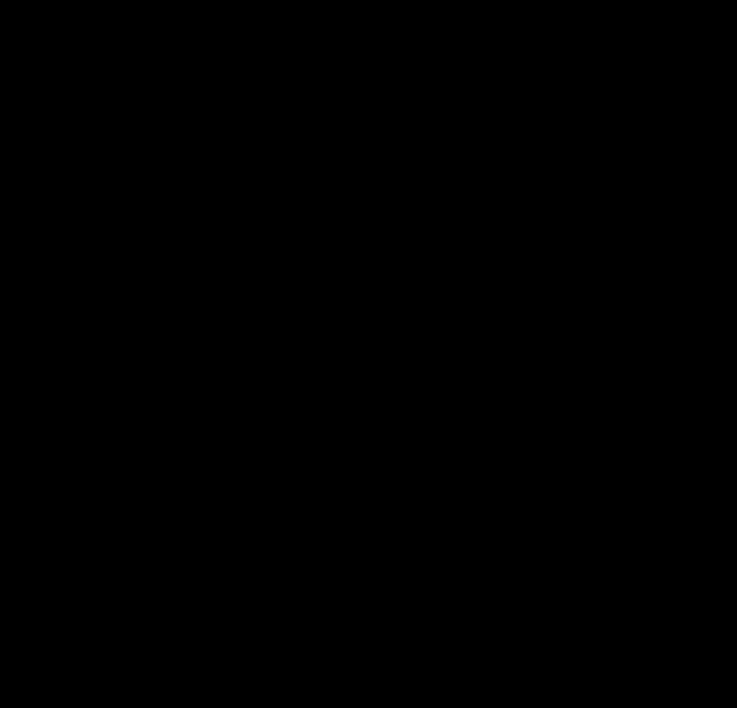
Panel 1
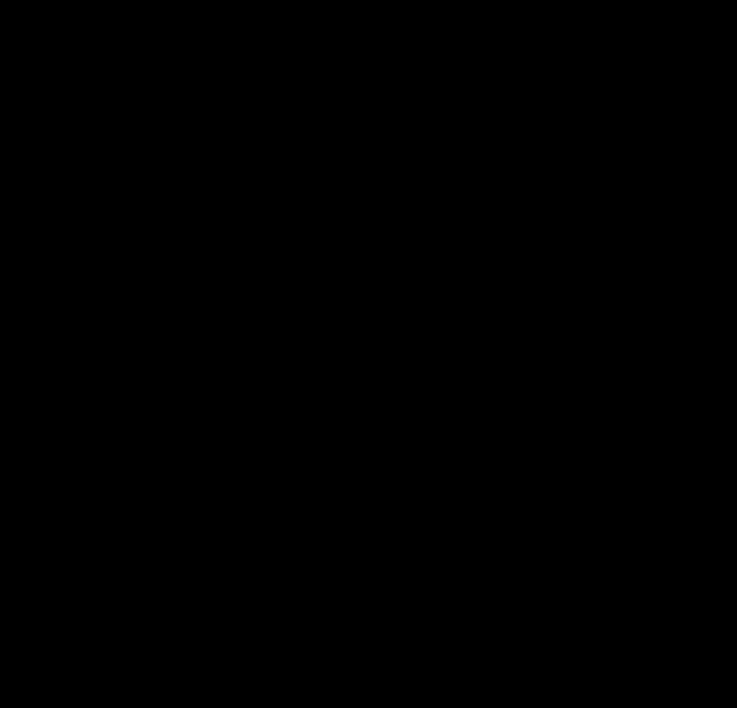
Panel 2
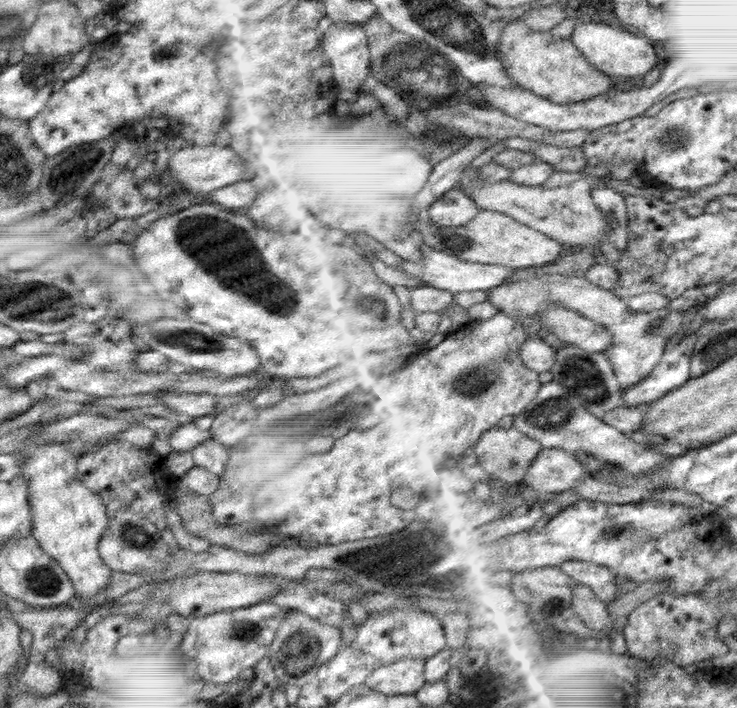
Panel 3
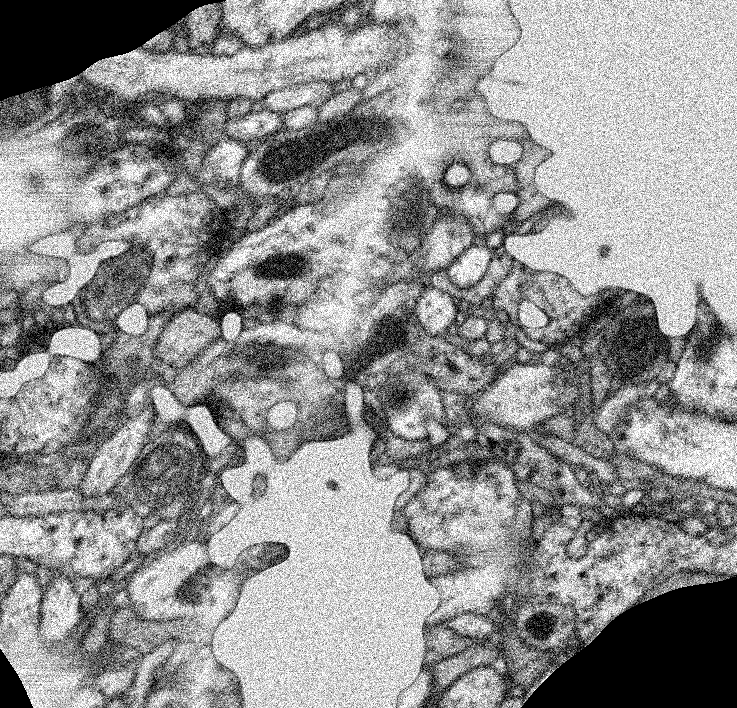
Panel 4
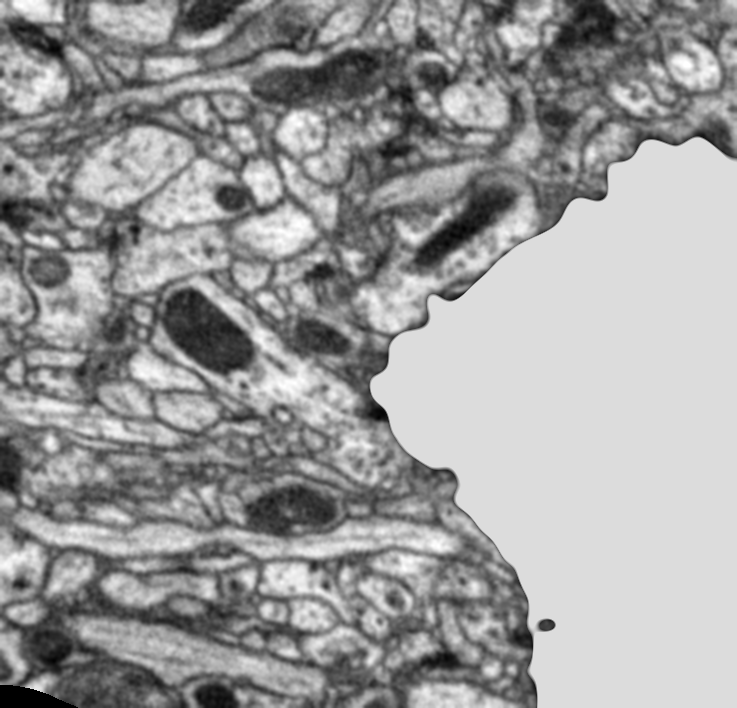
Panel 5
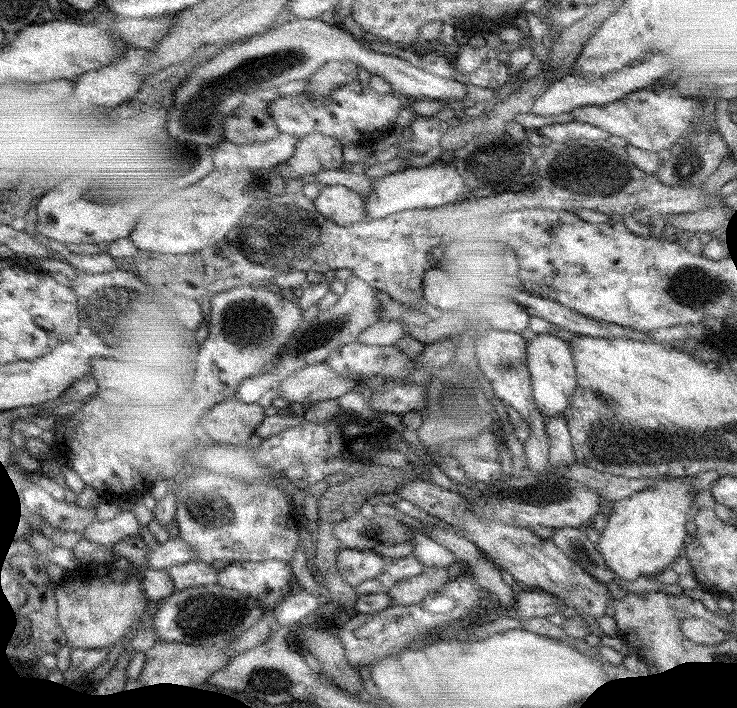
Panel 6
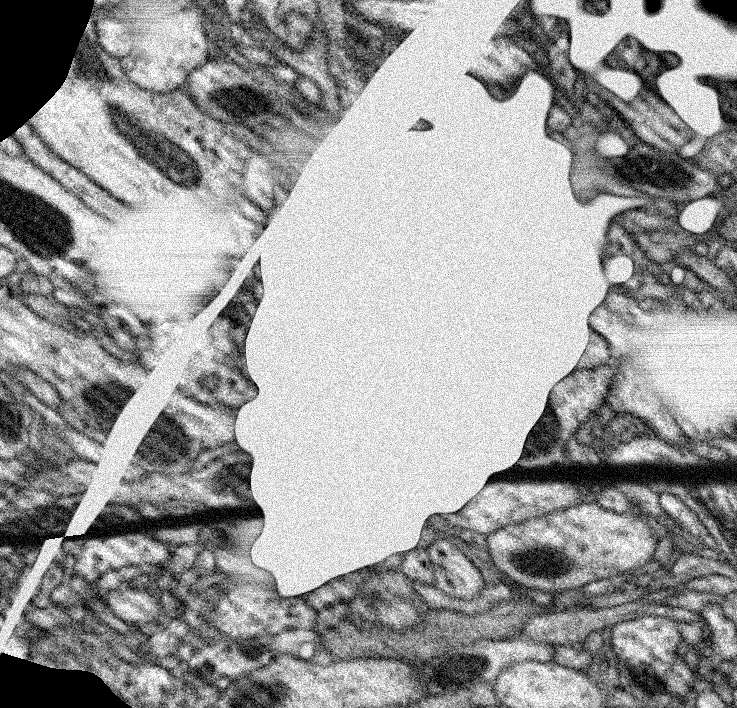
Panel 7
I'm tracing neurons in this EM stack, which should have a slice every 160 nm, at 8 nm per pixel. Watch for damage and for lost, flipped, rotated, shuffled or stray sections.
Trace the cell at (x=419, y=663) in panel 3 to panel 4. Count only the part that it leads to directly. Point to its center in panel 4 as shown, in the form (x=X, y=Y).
(x=288, y=98)

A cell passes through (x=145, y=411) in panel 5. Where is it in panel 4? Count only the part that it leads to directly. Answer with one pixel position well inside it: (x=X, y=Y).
(x=116, y=454)

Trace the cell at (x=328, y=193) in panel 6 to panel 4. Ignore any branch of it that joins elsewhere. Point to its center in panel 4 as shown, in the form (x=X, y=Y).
(x=412, y=405)

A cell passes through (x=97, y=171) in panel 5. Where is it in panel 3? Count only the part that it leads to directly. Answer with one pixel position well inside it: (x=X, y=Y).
(x=561, y=208)

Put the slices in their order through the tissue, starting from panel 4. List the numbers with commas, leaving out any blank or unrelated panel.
4, 6, 7, 5, 3

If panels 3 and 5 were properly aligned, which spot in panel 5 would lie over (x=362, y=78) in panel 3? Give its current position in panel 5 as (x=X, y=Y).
(x=347, y=28)

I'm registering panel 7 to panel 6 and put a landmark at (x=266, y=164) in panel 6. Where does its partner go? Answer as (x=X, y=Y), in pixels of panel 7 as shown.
(x=439, y=518)

